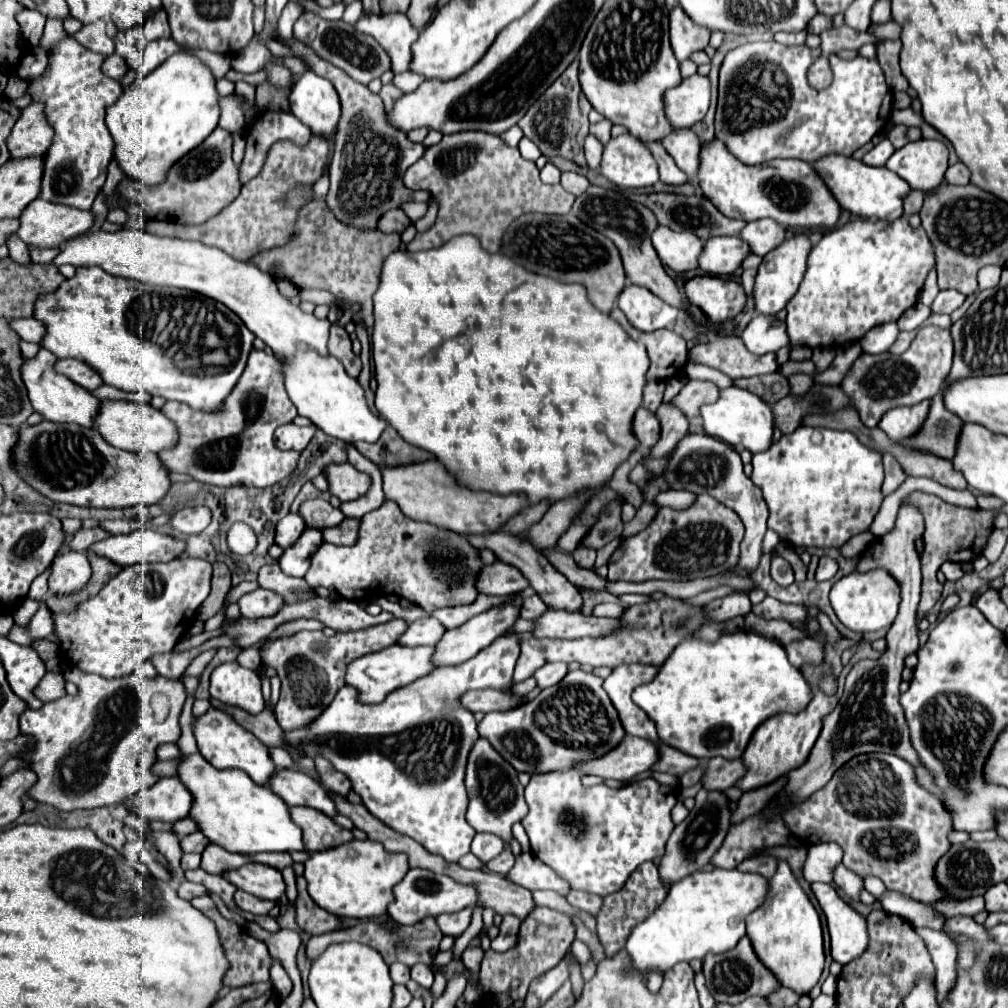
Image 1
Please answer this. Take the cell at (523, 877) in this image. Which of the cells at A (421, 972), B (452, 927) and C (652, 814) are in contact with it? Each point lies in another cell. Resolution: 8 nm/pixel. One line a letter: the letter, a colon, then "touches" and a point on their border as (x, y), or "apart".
A: apart
B: apart
C: touches (552, 869)

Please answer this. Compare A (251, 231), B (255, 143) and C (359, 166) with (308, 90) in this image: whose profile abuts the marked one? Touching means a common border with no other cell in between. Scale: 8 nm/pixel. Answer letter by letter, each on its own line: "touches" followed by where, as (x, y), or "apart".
A: touches (321, 134)
B: touches (300, 120)
C: touches (334, 89)

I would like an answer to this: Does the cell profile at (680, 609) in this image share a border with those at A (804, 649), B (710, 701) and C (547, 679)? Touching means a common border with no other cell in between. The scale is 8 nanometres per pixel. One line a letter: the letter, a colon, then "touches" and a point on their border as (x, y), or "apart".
A: apart
B: touches (674, 648)
C: touches (549, 663)

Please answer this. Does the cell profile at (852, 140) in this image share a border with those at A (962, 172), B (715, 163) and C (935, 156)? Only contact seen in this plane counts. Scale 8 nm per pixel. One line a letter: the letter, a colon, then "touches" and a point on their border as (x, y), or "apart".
A: apart
B: touches (761, 163)
C: apart

